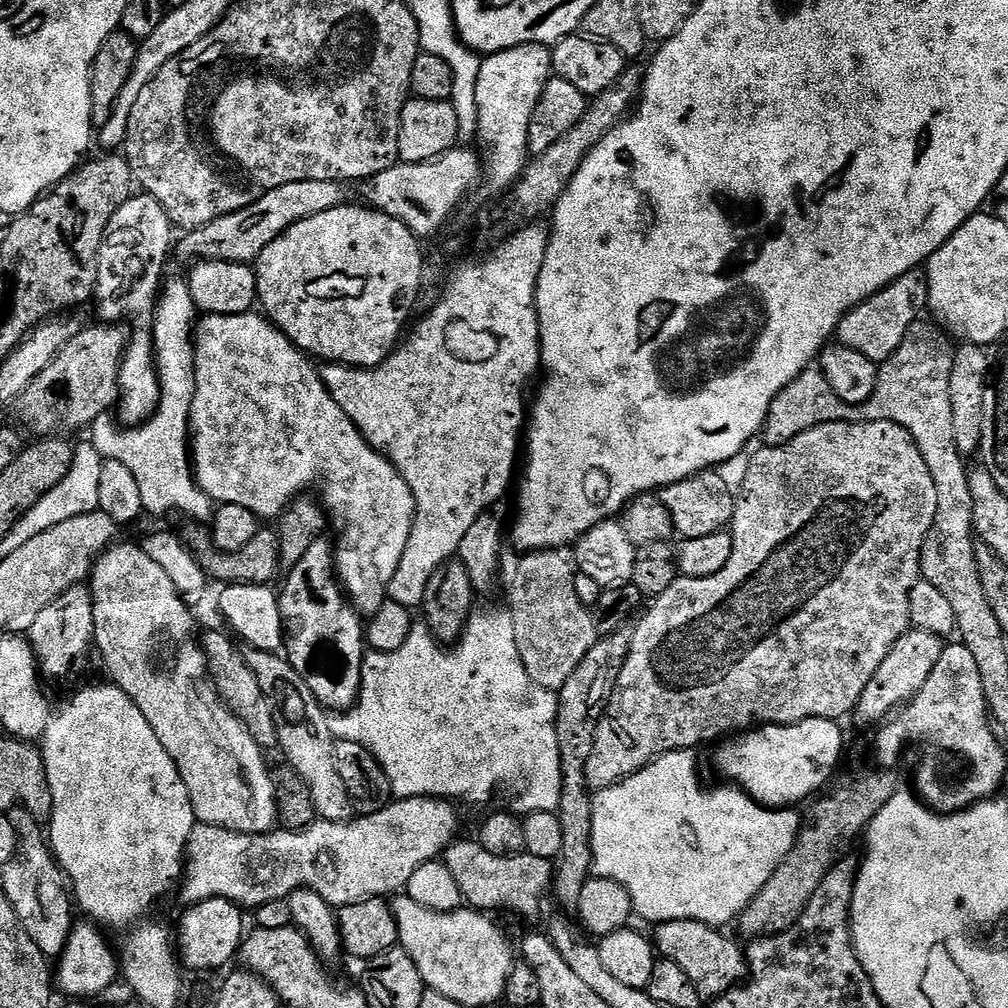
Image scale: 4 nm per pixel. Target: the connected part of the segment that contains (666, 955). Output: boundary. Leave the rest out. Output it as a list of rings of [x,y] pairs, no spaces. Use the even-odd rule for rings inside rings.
[[[675,920],[655,925],[654,947],[661,957],[674,966],[682,966],[690,982],[698,986],[698,994],[711,1002],[717,996],[735,988],[748,975],[748,958],[743,947],[739,948],[728,936],[723,936],[719,927],[693,920]]]

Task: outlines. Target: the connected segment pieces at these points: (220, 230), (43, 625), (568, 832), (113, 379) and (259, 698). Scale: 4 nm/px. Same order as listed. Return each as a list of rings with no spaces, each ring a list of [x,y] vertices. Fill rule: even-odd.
[[[338,180],[330,182],[286,182],[286,186],[278,186],[278,190],[270,190],[270,194],[262,194],[258,202],[246,206],[242,210],[234,210],[234,214],[226,214],[222,218],[214,218],[205,228],[194,228],[183,233],[175,245],[175,255],[180,255],[187,262],[197,260],[229,260],[235,264],[252,264],[290,226],[302,222],[306,218],[314,218],[314,214],[326,214],[326,210],[334,210],[345,203],[345,185]]]
[[[87,583],[75,584],[68,590],[62,590],[50,606],[42,609],[42,614],[34,618],[34,626],[30,629],[37,657],[42,661],[45,673],[52,676],[68,676],[80,660],[89,651],[93,651],[96,643],[94,630],[94,598],[92,589]],[[48,671],[48,672],[47,672]]]
[[[621,630],[609,636],[600,636],[596,645],[578,662],[574,674],[566,678],[566,686],[558,690],[558,714],[556,715],[556,733],[558,734],[558,750],[560,751],[560,773],[562,782],[558,786],[560,792],[560,808],[558,815],[562,822],[562,850],[558,863],[554,868],[554,898],[557,899],[563,911],[568,914],[578,913],[578,902],[582,898],[582,886],[593,875],[592,870],[592,823],[594,822],[593,789],[586,782],[586,762],[594,751],[594,734],[598,734],[598,722],[602,722],[604,711],[608,709],[610,698],[616,693],[618,674],[622,674],[622,666],[626,666],[626,658],[630,654],[632,633]]]
[[[96,322],[93,328],[81,327],[80,332],[74,334],[74,338],[70,338],[62,350],[58,350],[50,366],[46,366],[46,370],[42,370],[42,374],[38,374],[38,378],[34,378],[34,382],[30,382],[30,386],[26,386],[24,393],[14,402],[14,408],[20,415],[19,423],[29,433],[32,431],[33,437],[47,438],[72,434],[68,432],[76,432],[79,428],[87,429],[99,416],[111,413],[120,399],[120,367],[129,339],[129,329],[120,322]]]
[[[227,631],[224,632],[208,632],[202,636],[204,653],[208,655],[208,667],[216,681],[216,689],[228,703],[232,713],[248,725],[250,734],[261,748],[275,749],[278,744],[278,716],[274,711],[274,705],[258,682],[254,670],[250,670],[243,651],[239,647],[236,649],[237,641]]]

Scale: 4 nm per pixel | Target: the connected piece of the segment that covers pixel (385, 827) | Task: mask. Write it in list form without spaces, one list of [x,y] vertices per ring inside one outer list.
[[[434,796],[393,799],[382,810],[350,819],[344,824],[317,819],[309,828],[273,830],[262,834],[231,832],[218,826],[197,823],[188,839],[186,863],[182,868],[184,885],[179,885],[178,892],[180,890],[180,896],[185,900],[183,903],[188,906],[210,898],[226,898],[248,910],[261,908],[266,902],[287,900],[289,894],[299,888],[312,888],[336,910],[354,902],[388,898],[403,893],[418,866],[440,860],[444,851],[454,843],[458,836],[456,831],[460,828],[456,808],[453,801]]]

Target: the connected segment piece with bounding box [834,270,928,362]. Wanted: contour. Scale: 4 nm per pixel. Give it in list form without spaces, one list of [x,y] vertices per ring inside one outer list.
[[[923,271],[902,274],[894,283],[885,286],[881,292],[875,292],[869,300],[863,300],[859,306],[849,310],[834,333],[835,339],[866,358],[883,362],[889,360],[902,346],[910,326],[921,319],[928,307],[928,277]]]

